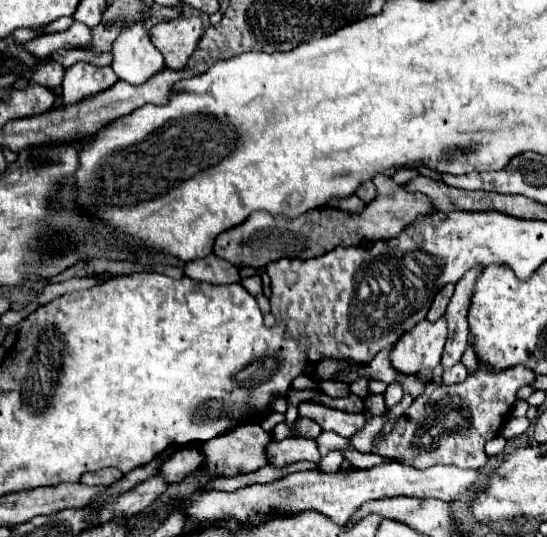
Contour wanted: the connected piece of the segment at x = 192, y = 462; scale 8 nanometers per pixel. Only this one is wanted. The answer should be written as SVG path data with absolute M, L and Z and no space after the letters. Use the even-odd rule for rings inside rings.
M181 446L165 458L165 462L157 470L157 476L163 478L167 484L177 484L195 474L203 464L205 454L197 446Z

